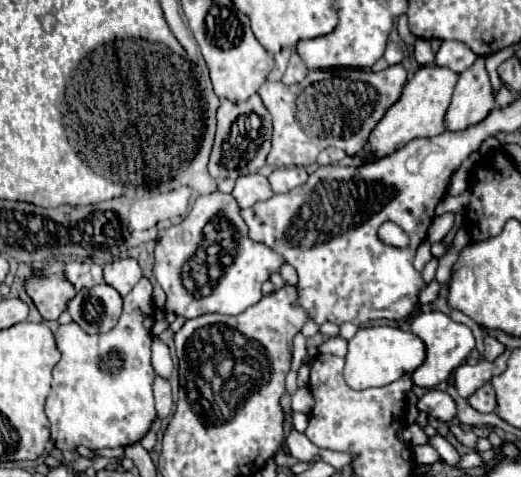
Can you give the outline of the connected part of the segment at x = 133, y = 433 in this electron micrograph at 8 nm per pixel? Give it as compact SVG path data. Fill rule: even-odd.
M142 278L132 292L124 300L124 312L108 334L88 336L78 324L70 322L60 326L54 334L58 352L62 354L60 362L56 364L52 376L52 392L46 400L46 416L52 424L52 440L54 446L60 450L76 450L78 444L96 450L96 448L116 448L140 442L140 438L150 430L152 420L156 418L154 410L154 396L152 396L152 380L154 368L150 362L150 328L154 324L152 306L152 284Z

